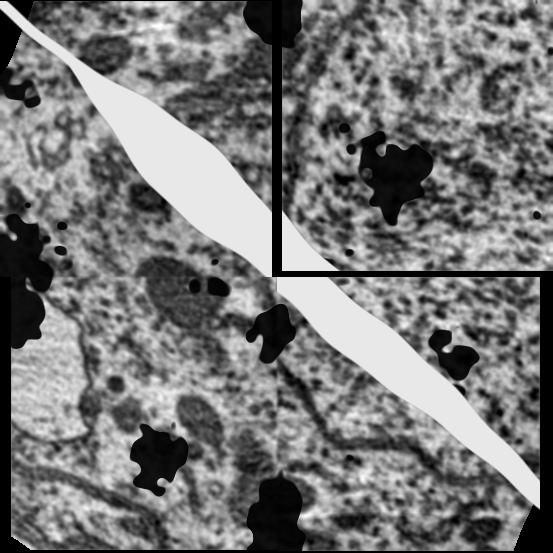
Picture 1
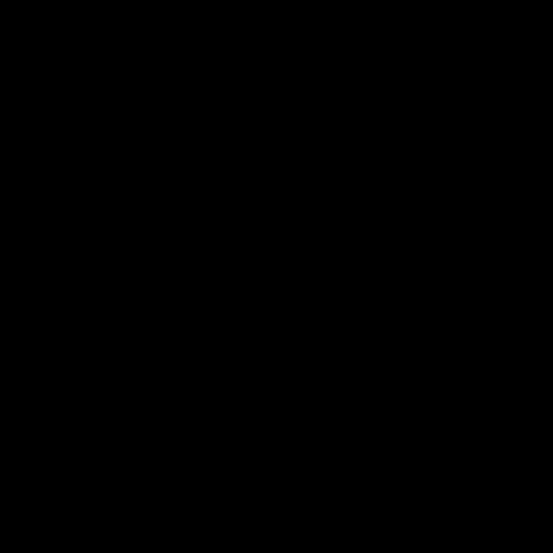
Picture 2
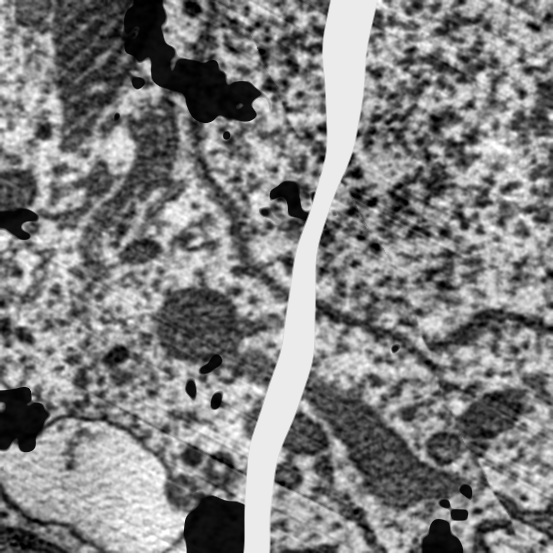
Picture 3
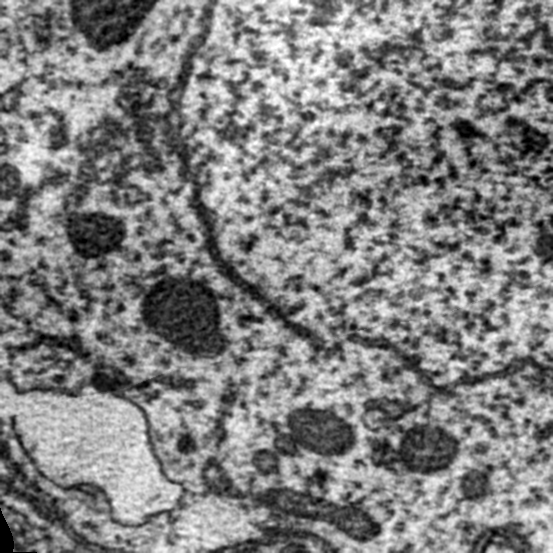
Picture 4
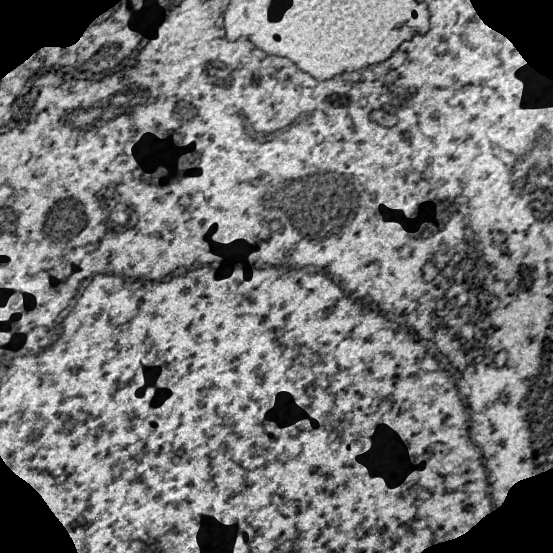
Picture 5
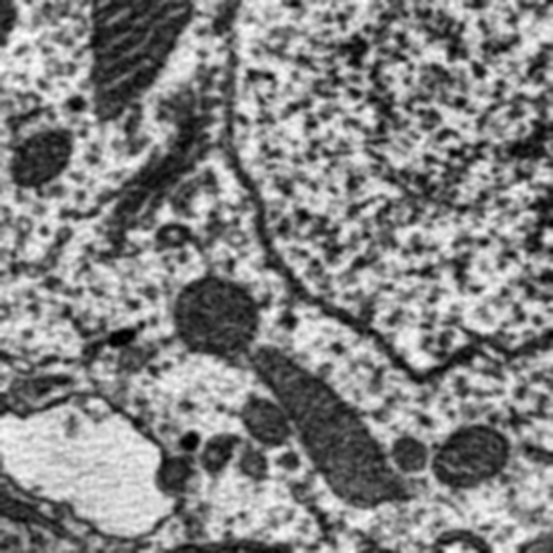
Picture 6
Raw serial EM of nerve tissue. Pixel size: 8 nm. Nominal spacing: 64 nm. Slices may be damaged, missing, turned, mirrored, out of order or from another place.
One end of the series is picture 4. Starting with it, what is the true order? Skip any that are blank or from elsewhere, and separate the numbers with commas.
4, 5, 1, 3, 6

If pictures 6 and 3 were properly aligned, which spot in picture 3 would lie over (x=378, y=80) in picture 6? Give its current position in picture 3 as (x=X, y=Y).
(x=380, y=69)

